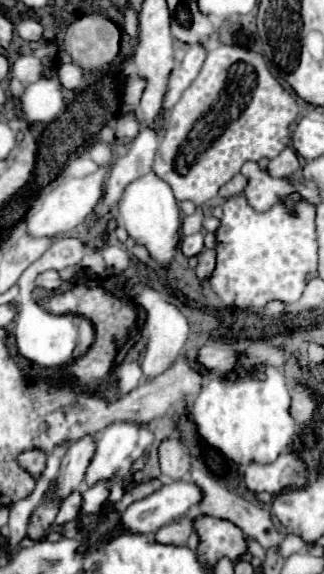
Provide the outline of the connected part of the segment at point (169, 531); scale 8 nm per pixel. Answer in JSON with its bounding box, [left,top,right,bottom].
[153,515,195,545]

